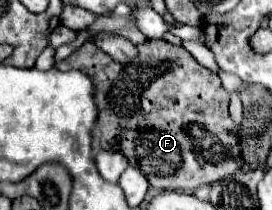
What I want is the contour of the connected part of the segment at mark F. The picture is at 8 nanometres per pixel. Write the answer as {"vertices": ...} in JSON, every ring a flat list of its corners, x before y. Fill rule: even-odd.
{"vertices":[[149,40,137,46,139,58,133,64,115,64,103,50,93,42,85,42,69,58,57,64,59,70,79,70,93,80,95,104,99,110,97,126,101,130,101,148,119,150,129,164,137,166,157,190,187,190,207,182,215,182,235,172,241,162,237,160,239,150,229,130,239,128,229,118,229,96,221,86,217,74,201,66,185,48,169,44,165,40]]}

